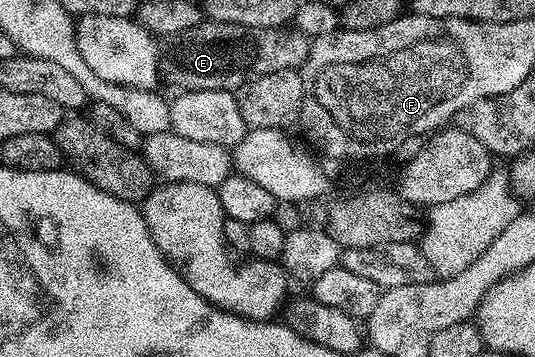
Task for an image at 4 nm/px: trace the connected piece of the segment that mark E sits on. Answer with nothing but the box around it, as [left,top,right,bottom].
[158,20,311,92]

